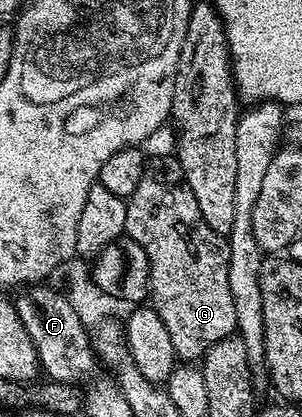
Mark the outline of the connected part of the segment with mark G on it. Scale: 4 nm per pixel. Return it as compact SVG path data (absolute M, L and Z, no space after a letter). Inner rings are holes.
M175 155L150 158L137 191L126 202L126 236L144 248L151 264L150 308L161 315L176 358L183 363L202 362L209 347L236 332L237 311L229 292L229 251L224 234L205 223Z

